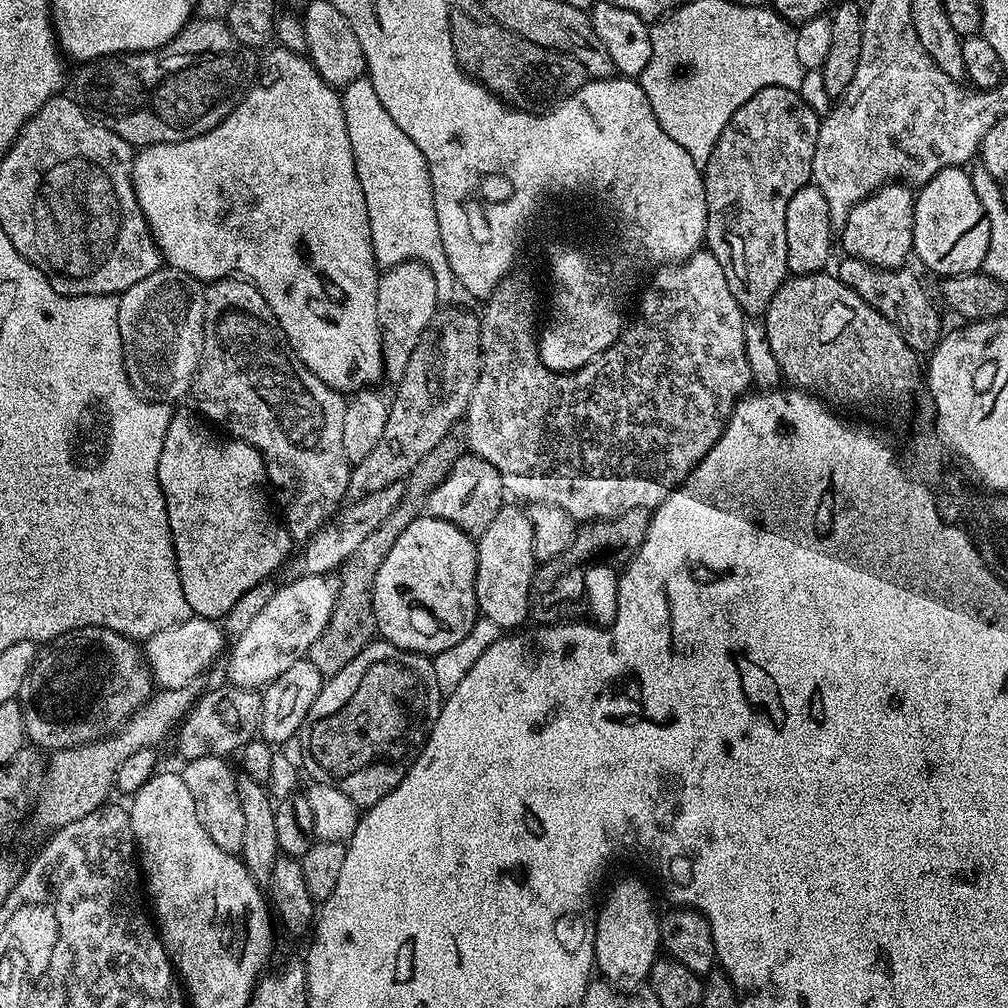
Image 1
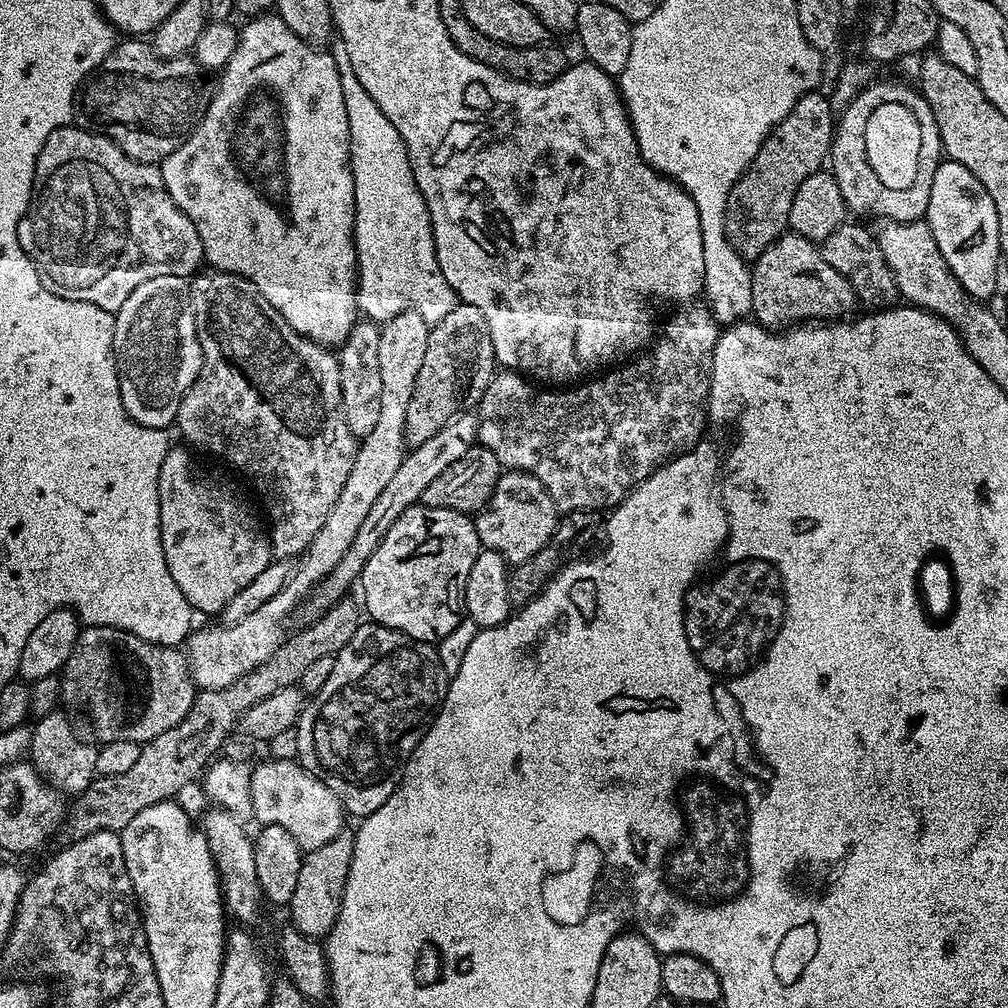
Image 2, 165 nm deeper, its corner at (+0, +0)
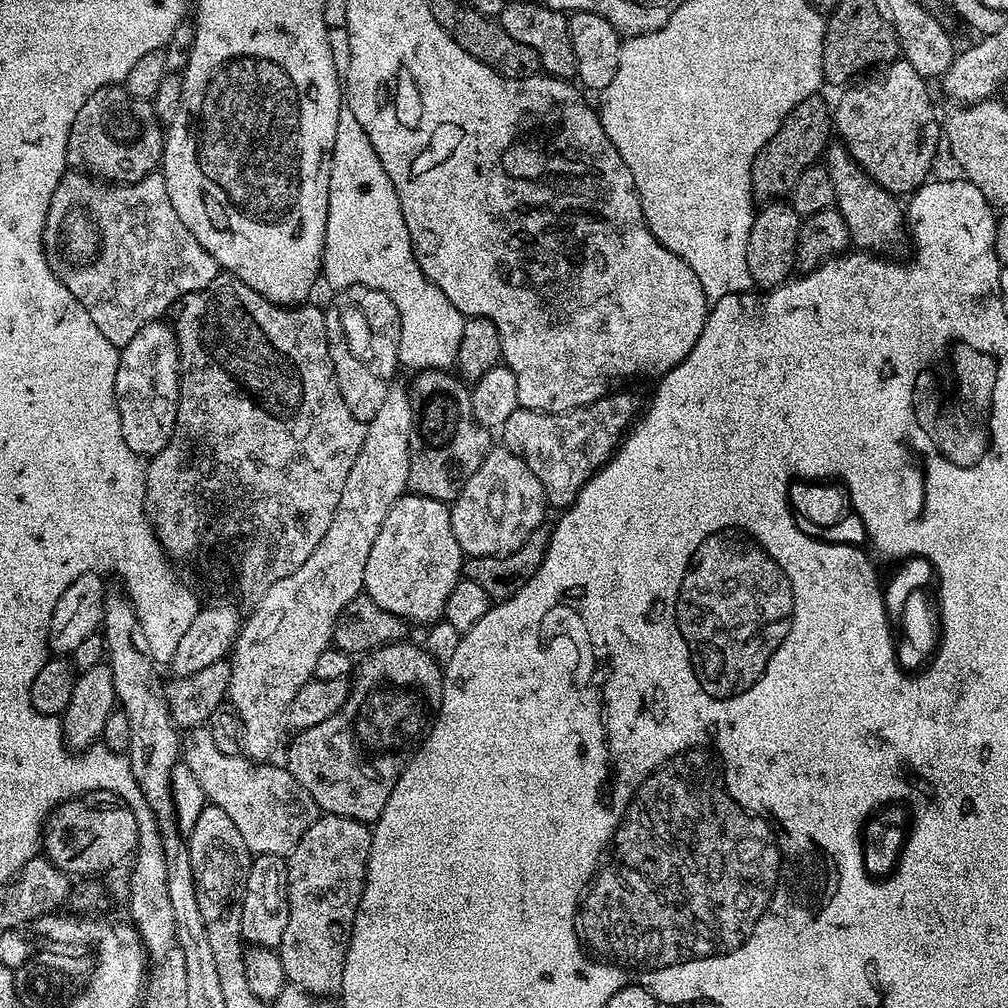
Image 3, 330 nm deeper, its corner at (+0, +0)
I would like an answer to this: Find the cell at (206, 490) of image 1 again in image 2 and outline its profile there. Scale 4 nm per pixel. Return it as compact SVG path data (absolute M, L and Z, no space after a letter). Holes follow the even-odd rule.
M169 447L166 458L162 458L162 470L158 470L162 554L166 554L170 578L174 578L176 588L186 594L193 609L197 613L220 614L230 602L230 598L238 594L238 590L250 586L250 582L254 582L254 578L258 578L258 574L262 574L262 570L266 570L266 566L272 563L272 541L262 520L260 525L255 510L248 505L247 498L234 485L227 484L208 472L199 472L198 469L192 468L193 453L187 447L179 447Z

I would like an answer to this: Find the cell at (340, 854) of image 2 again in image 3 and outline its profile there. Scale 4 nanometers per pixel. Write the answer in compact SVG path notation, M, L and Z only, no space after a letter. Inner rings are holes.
M321 815L287 857L288 921L278 949L289 985L316 998L339 993L372 845L369 825L345 816Z

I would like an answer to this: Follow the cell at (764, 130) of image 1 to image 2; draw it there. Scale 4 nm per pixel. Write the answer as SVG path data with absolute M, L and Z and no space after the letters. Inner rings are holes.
M820 90L808 92L782 118L782 122L764 139L758 154L750 162L750 166L738 178L738 182L730 190L730 198L726 202L726 238L742 259L754 262L763 254L778 237L783 236L788 228L790 202L794 202L794 194L798 194L798 186L810 178L810 174L821 171L825 167L832 151L834 135L834 109L831 99Z

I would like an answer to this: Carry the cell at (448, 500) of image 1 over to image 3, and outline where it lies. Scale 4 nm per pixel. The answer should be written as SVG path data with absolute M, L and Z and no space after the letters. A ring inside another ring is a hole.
M426 368L417 371L410 383L413 414L407 491L445 502L455 500L494 444L493 433L474 418L469 385L452 374L448 370Z

